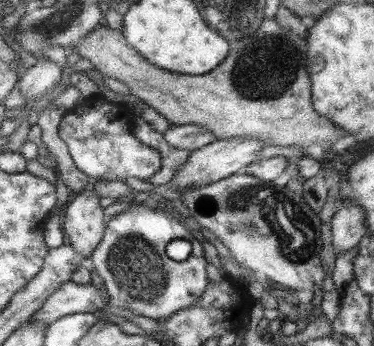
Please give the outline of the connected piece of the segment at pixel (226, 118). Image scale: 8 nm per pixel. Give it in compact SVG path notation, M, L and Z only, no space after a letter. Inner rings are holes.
M265 19L263 24L260 26L260 31L251 34L251 38L243 38L237 42L237 46L233 46L229 56L223 61L222 65L219 65L217 69L211 71L207 74L202 74L199 76L191 76L188 74L180 74L159 68L154 64L151 64L135 47L132 47L130 43L127 42L123 32L117 32L113 28L109 28L107 25L99 25L93 33L87 34L85 40L79 40L76 42L76 46L70 48L70 51L74 51L80 57L79 60L87 60L92 66L97 69L102 76L110 76L111 78L117 78L124 82L131 90L132 94L142 99L151 108L158 111L159 114L163 115L166 119L170 120L171 123L176 125L188 125L188 124L200 124L202 127L209 129L212 133L217 135L217 140L227 140L233 137L249 137L256 138L265 141L269 145L273 146L300 146L302 149L306 149L310 144L319 145L325 148L324 154L328 151L328 148L337 139L347 135L346 132L339 130L337 126L330 120L327 120L322 115L318 114L314 108L311 108L311 103L313 102L310 94L310 75L306 70L306 54L307 54L307 43L305 39L299 38L299 34L295 31L288 30L287 28L279 25L274 19Z

